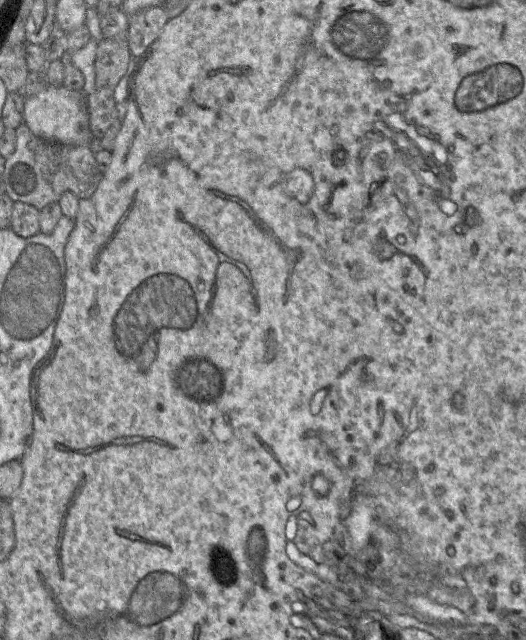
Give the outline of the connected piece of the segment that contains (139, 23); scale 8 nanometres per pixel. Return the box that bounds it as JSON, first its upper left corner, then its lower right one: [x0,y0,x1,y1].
[127,6,167,59]

